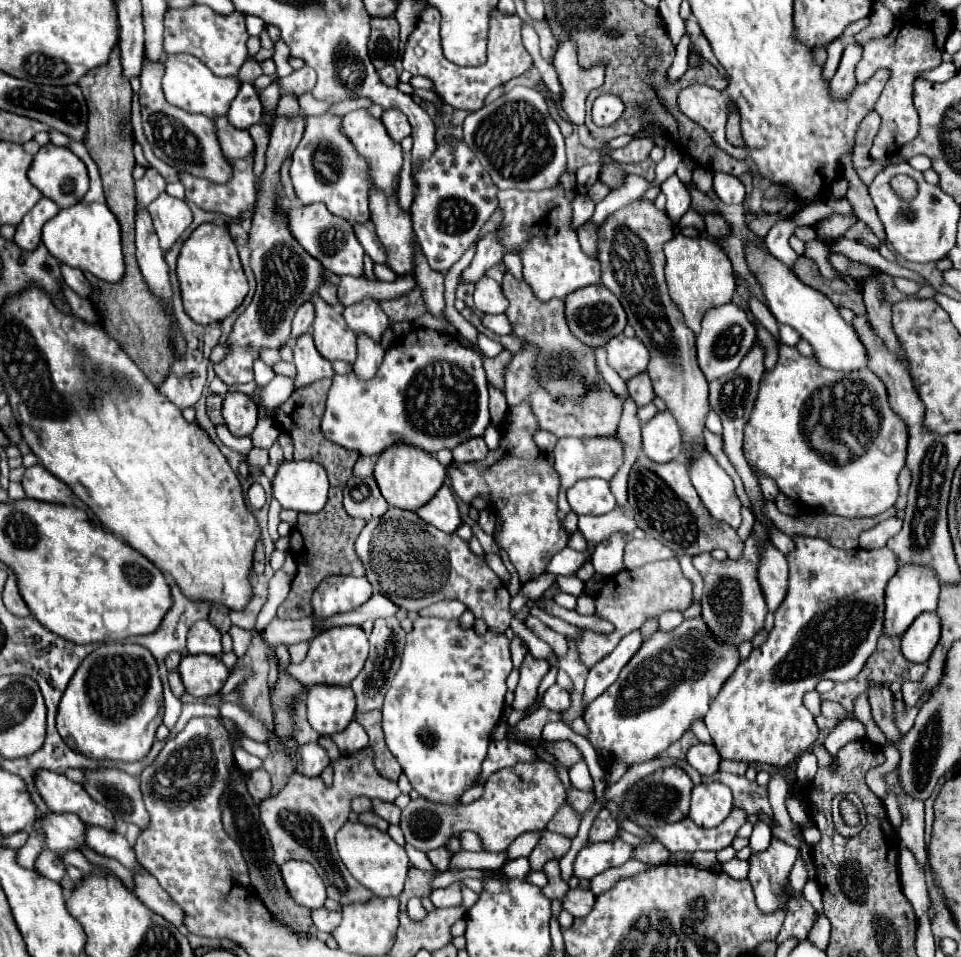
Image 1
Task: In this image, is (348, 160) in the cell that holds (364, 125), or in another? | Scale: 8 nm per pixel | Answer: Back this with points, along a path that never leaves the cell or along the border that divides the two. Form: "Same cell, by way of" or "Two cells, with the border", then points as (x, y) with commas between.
Two cells, with the border (342, 118), (342, 135), (349, 140), (357, 154), (365, 160), (366, 167), (368, 167), (370, 183), (372, 184), (372, 188), (369, 190), (370, 219)

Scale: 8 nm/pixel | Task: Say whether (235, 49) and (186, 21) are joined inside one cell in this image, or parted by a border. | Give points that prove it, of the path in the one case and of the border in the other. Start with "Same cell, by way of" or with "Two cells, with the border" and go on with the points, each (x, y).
Same cell, by way of (207, 32)

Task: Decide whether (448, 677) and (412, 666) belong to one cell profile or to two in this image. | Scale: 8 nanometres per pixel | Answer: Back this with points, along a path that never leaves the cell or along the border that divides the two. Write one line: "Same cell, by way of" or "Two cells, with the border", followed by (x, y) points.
Same cell, by way of (439, 681)

